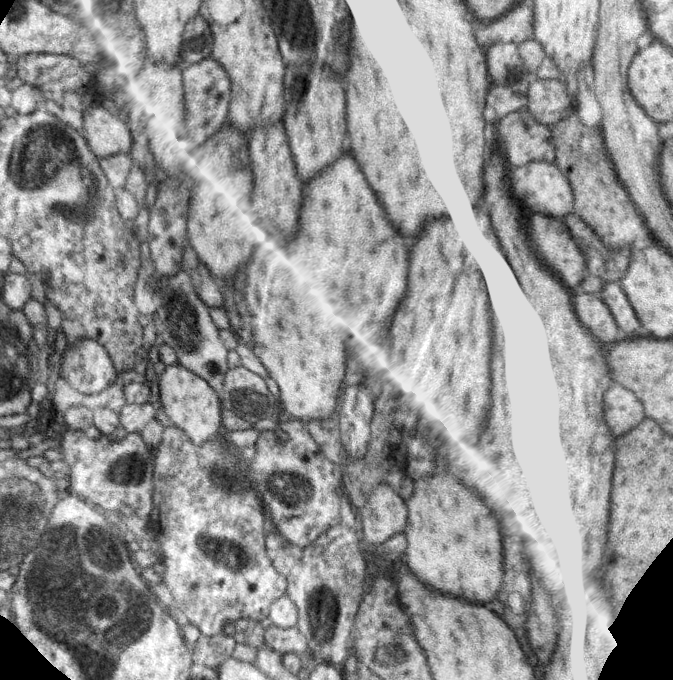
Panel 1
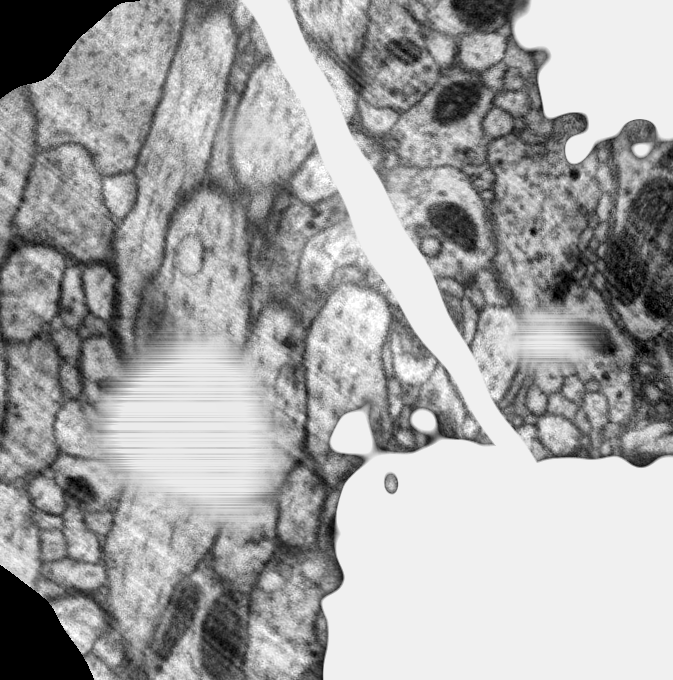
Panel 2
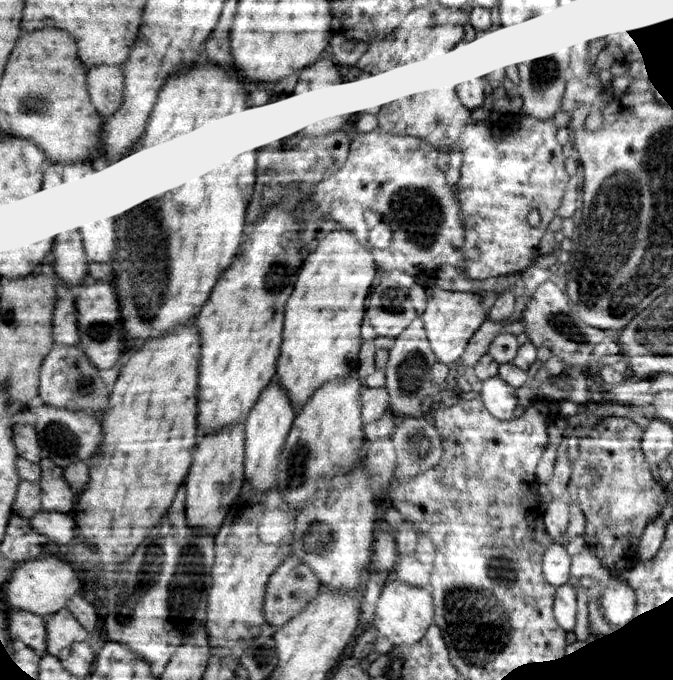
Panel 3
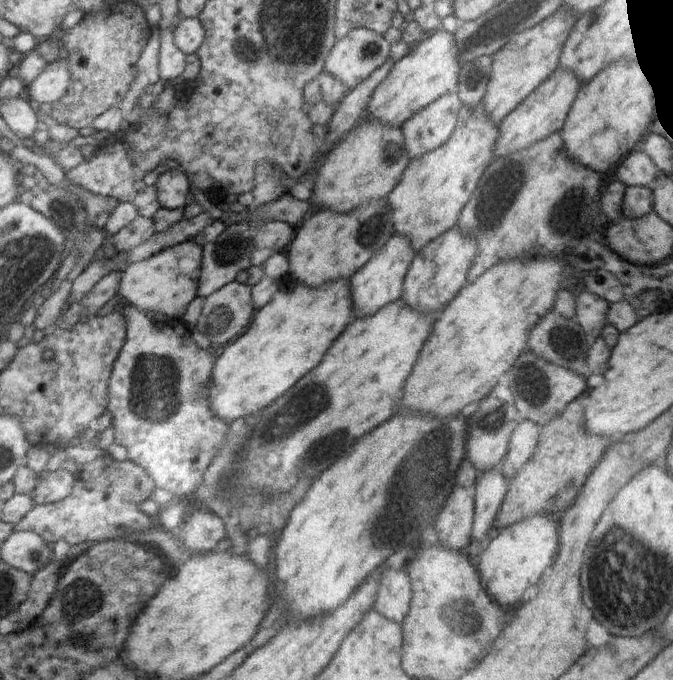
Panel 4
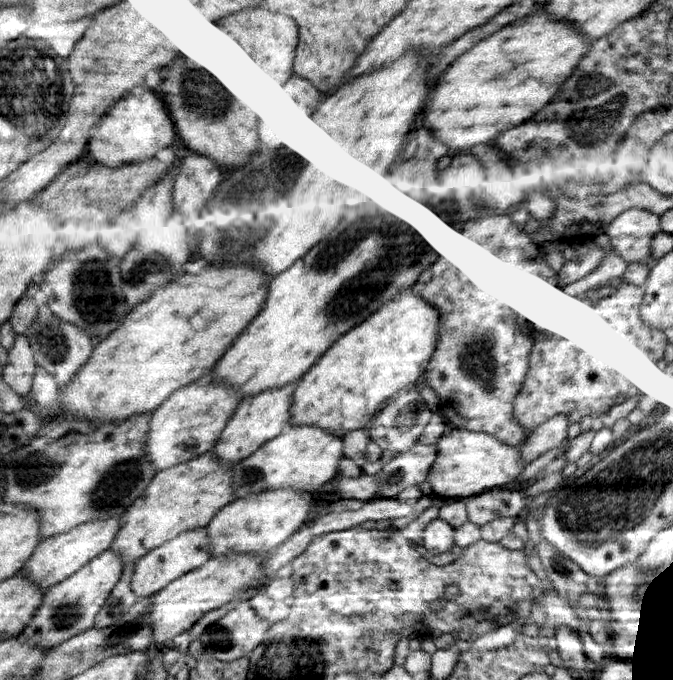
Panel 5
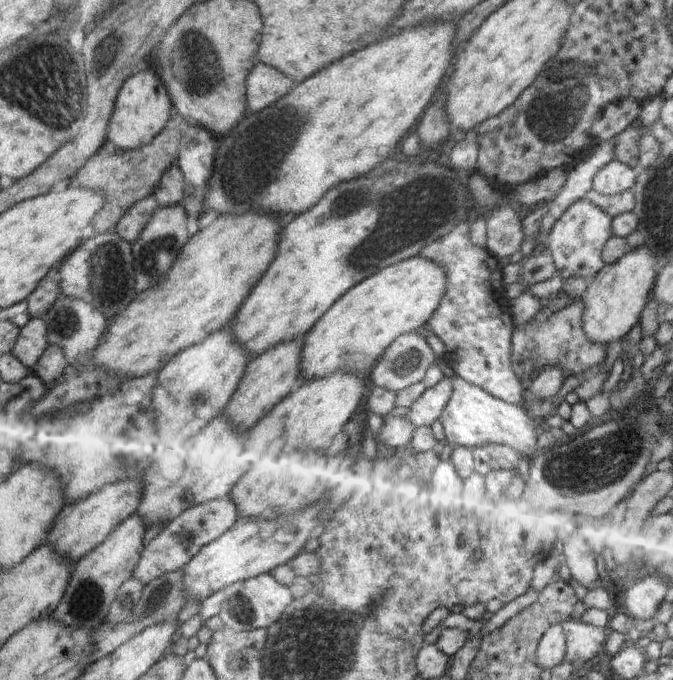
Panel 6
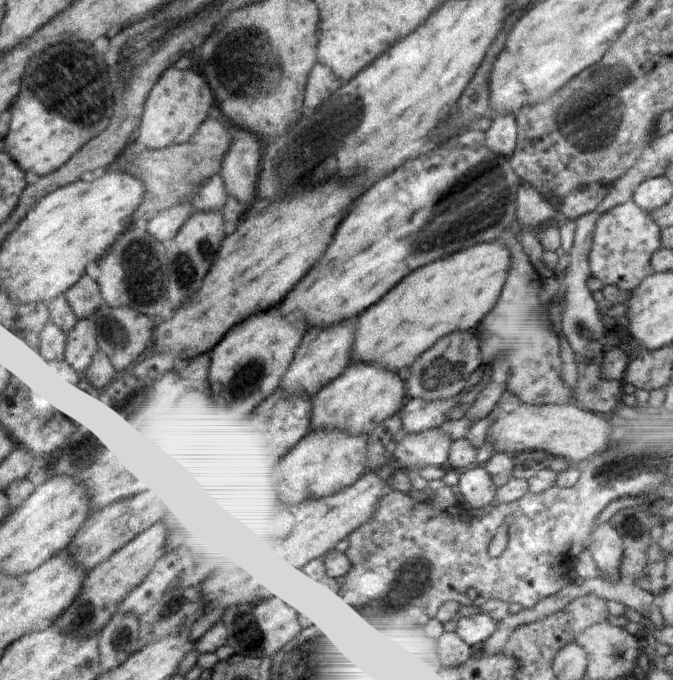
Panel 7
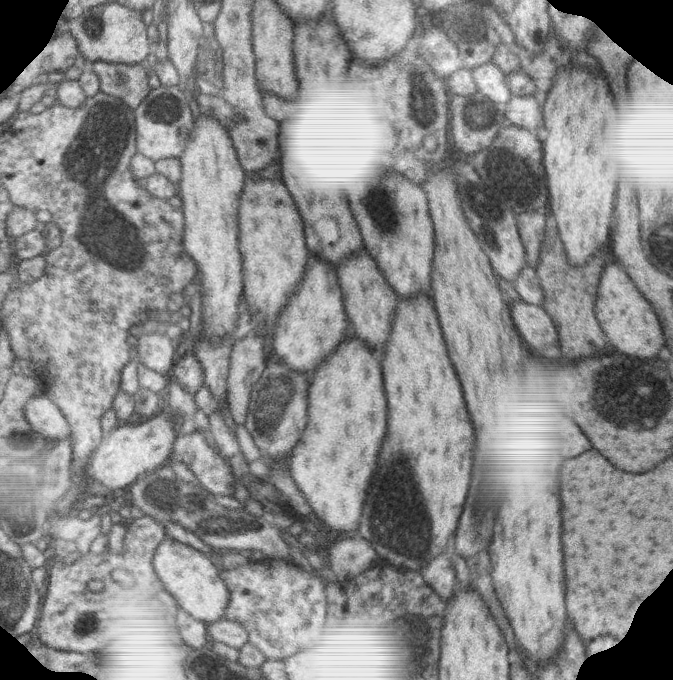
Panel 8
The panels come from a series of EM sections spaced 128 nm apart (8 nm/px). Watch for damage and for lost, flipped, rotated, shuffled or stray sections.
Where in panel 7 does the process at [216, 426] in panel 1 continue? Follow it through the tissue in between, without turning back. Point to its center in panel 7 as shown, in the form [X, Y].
[561, 430]

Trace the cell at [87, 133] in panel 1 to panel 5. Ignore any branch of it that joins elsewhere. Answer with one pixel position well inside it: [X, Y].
[238, 634]

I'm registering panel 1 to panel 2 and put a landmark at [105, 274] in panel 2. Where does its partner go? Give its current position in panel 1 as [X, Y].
[594, 332]

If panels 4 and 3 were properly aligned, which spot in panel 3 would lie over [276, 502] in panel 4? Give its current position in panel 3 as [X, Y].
[271, 162]

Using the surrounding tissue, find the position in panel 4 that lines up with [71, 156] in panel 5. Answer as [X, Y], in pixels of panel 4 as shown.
[572, 509]

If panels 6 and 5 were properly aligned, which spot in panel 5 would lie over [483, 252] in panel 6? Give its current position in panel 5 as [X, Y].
[522, 249]

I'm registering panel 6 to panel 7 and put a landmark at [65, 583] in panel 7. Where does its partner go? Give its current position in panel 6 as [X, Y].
[65, 558]

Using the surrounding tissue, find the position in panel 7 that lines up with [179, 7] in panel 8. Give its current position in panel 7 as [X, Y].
[144, 671]

